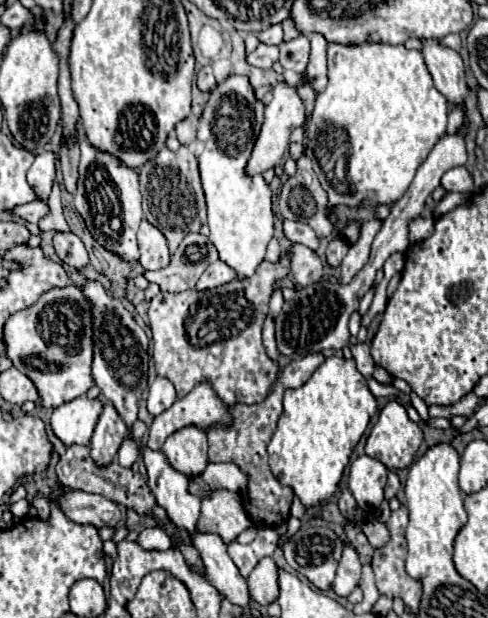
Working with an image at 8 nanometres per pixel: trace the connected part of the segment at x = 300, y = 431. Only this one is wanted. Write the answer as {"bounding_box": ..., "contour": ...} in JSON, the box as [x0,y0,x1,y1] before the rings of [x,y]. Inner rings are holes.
{"bounding_box":[268,357,377,507],"contour":[[[328,357],[300,389],[286,389],[284,393],[284,413],[268,443],[274,477],[292,487],[306,507],[332,497],[356,443],[377,411],[376,397],[356,369],[354,359]]]}

